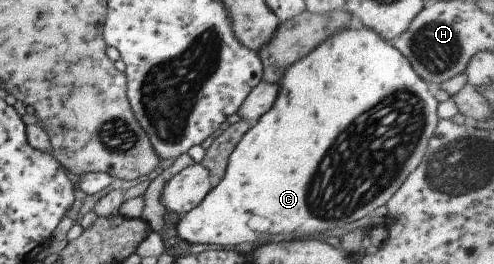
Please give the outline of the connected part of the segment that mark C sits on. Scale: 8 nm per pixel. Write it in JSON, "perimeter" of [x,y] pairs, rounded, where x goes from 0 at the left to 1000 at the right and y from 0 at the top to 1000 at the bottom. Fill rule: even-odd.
{"perimeter":[[[723,83],[700,98],[698,114],[672,129],[666,152],[638,178],[619,216],[589,246],[581,269],[569,284],[565,307],[563,360],[553,402],[534,436],[508,470],[506,489],[492,511],[480,542],[472,576],[457,614],[457,640],[447,678],[431,697],[421,739],[393,792],[374,807],[358,845],[356,875],[362,902],[383,917],[387,928],[443,928],[443,936],[480,936],[496,920],[524,913],[536,890],[585,890],[603,894],[605,883],[628,886],[636,879],[666,875],[670,867],[690,867],[706,845],[715,845],[765,784],[781,777],[787,754],[810,716],[812,693],[844,633],[866,530],[877,511],[887,447],[881,436],[885,383],[879,371],[877,337],[860,307],[854,307],[828,250],[828,239],[791,174],[761,133],[755,117],[731,102]]]}

